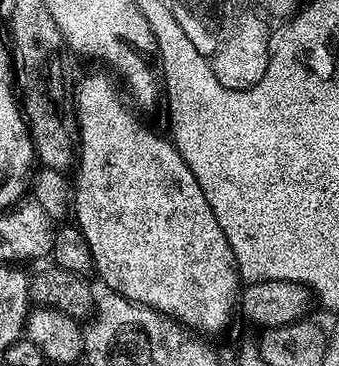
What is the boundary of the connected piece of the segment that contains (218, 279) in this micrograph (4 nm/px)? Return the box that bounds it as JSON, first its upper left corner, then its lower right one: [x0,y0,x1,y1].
[72,75,240,335]

